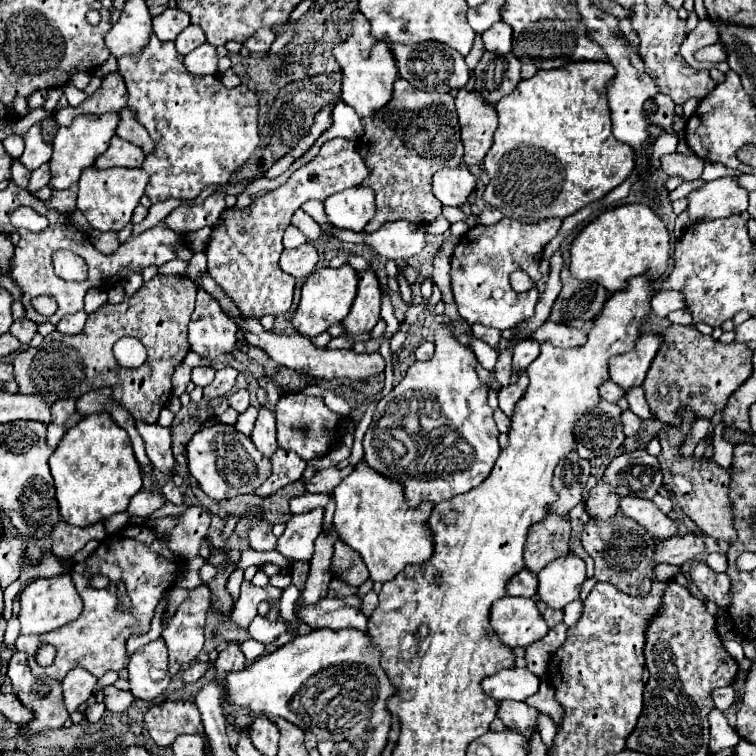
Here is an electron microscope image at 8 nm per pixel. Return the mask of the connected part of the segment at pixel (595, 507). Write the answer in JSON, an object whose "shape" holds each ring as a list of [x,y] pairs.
{"shape":[[[598,482],[588,492],[586,510],[590,516],[596,516],[600,520],[612,518],[612,514],[616,514],[616,510],[618,510],[618,502],[620,502],[620,496],[616,494],[616,488],[606,482]]]}

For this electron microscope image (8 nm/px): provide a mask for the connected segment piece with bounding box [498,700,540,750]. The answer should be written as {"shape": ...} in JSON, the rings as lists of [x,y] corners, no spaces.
{"shape":[[[500,702],[500,712],[498,718],[506,724],[506,728],[522,732],[528,740],[528,750],[530,750],[530,736],[538,730],[538,710],[528,706],[528,704],[520,704],[520,702]]]}

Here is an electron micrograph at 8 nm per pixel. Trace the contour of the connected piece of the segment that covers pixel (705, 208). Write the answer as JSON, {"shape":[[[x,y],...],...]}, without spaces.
{"shape":[[[718,178],[692,190],[688,196],[690,220],[716,220],[742,214],[748,208],[748,190],[736,178]]]}

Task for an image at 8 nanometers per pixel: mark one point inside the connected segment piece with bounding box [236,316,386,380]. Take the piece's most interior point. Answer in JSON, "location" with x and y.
{"location":[297,352]}

